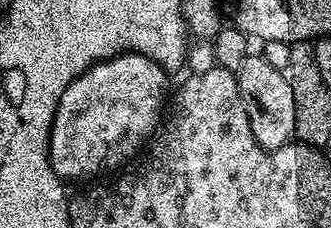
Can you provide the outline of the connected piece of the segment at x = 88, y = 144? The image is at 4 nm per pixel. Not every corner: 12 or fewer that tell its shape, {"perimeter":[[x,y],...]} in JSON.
{"perimeter":[[94,64],[57,101],[62,181],[120,169],[158,131],[166,69]]}

